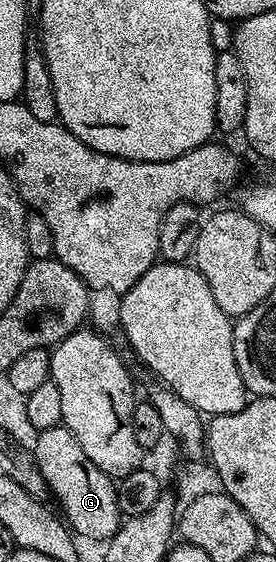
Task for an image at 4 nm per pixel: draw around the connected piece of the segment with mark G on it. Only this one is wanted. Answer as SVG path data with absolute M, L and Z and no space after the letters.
M63 423L42 429L36 434L37 442L31 445L33 457L47 483L50 494L61 504L60 512L70 529L78 538L90 537L104 542L121 528L122 515L117 502L117 487L114 478L109 477L79 447L79 439Z

